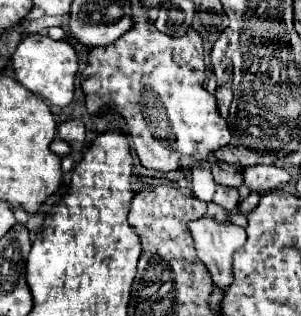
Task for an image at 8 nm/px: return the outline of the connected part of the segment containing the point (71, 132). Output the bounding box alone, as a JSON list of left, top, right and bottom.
[57,120,85,150]

